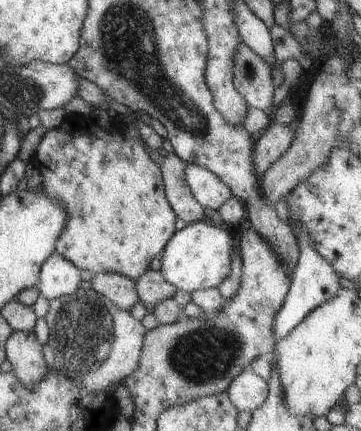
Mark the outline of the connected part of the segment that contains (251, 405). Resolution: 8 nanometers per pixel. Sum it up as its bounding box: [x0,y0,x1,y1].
[226,369,270,412]

